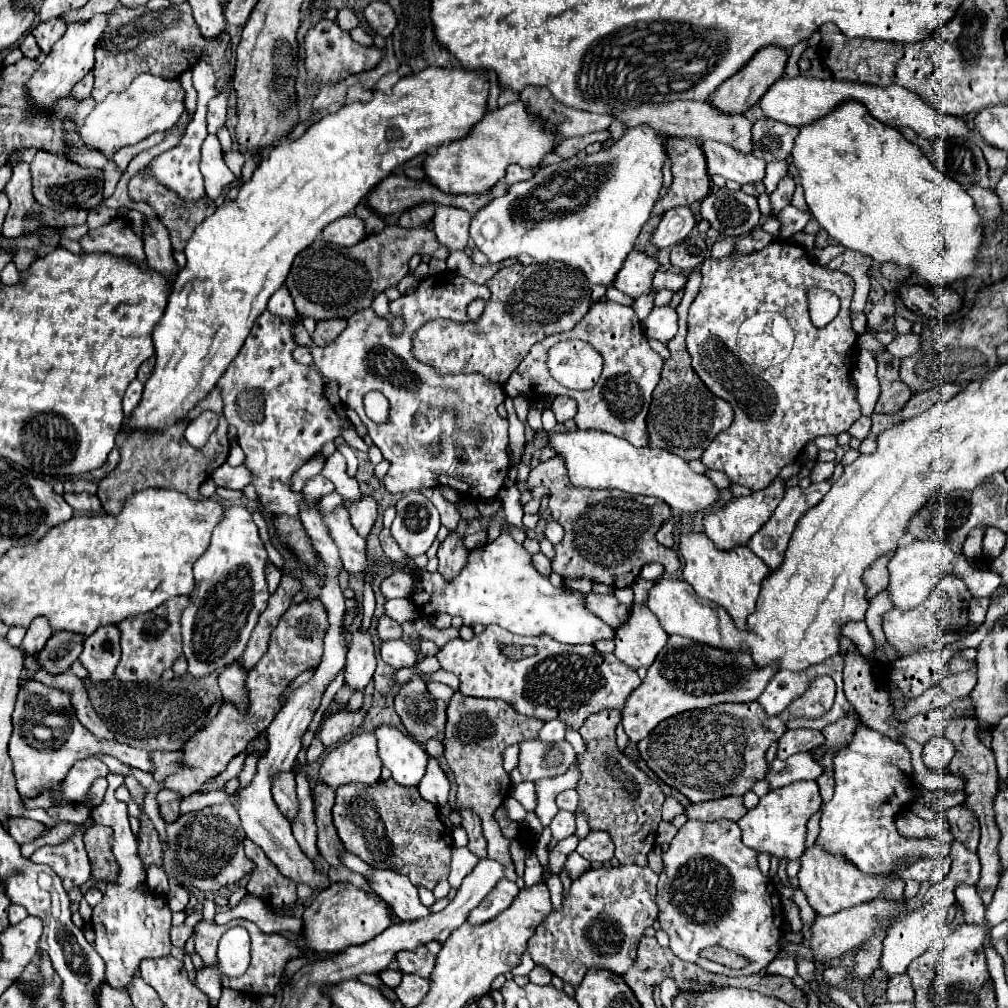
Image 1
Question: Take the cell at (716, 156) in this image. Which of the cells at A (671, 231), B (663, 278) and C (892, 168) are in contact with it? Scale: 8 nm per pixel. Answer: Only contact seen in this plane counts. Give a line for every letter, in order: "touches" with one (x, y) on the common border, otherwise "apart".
A: apart
B: apart
C: apart

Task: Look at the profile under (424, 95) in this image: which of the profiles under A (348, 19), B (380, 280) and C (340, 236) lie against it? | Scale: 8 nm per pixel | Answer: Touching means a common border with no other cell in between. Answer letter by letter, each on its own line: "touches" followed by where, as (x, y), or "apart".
A: apart
B: touches (295, 258)
C: touches (333, 221)

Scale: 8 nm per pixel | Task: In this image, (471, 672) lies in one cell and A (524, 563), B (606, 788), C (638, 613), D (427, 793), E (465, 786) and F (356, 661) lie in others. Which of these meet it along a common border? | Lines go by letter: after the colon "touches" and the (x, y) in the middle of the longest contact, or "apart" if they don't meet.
A: touches (538, 635)
B: touches (597, 713)
C: touches (623, 662)
D: apart
E: touches (503, 701)
F: apart

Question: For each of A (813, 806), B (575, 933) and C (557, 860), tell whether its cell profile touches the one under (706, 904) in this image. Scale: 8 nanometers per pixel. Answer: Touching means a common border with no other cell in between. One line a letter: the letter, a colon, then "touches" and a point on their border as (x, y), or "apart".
A: touches (742, 841)
B: touches (657, 907)
C: apart

